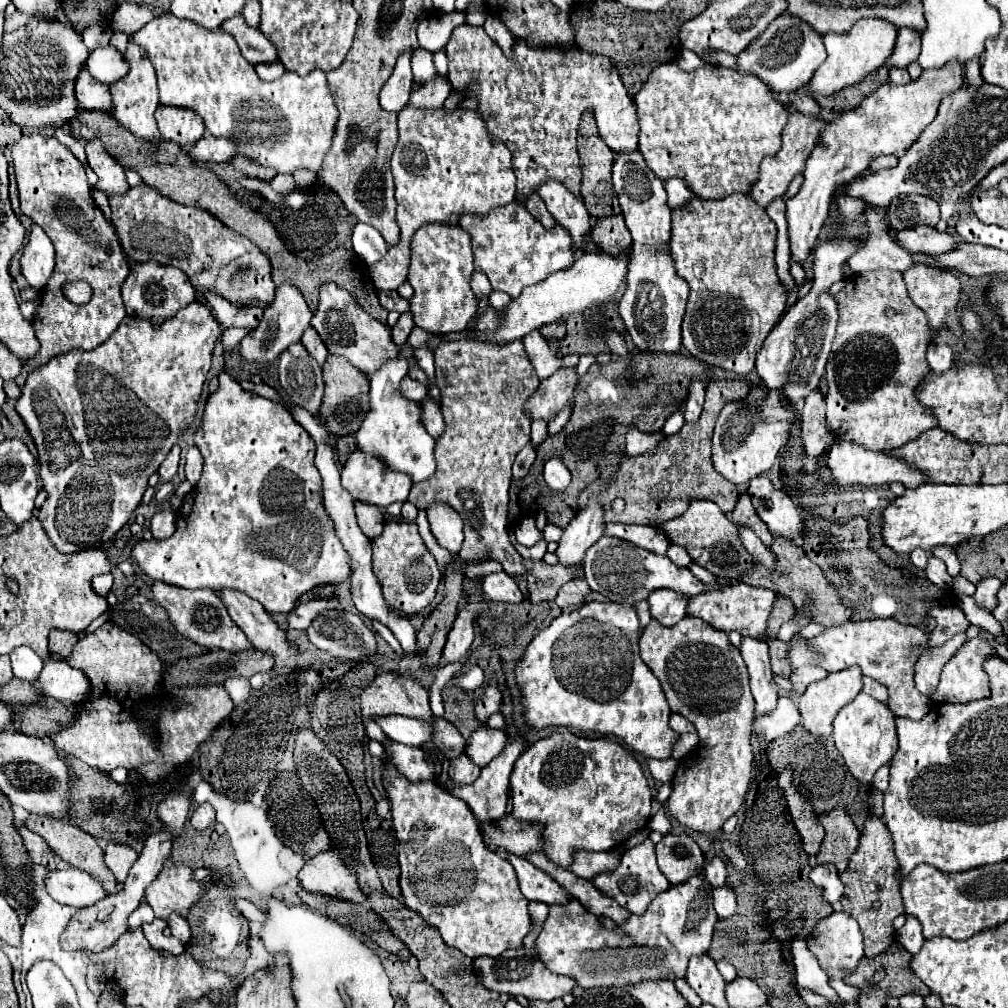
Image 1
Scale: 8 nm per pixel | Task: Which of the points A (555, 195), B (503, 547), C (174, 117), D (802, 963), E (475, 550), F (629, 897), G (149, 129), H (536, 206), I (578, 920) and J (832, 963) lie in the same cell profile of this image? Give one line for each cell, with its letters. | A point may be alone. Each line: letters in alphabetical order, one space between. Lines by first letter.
A
B E
C
D
F
G
H
I
J

